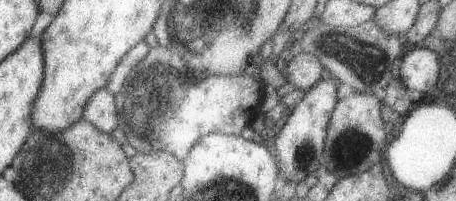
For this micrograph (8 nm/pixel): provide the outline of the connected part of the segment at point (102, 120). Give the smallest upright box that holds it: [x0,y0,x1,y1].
[83,88,118,133]

